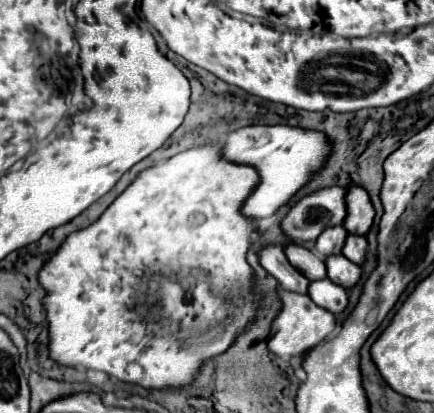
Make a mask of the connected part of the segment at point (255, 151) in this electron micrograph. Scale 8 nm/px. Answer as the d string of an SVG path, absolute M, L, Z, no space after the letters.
M284 124L244 126L240 130L230 132L230 136L224 142L224 158L232 162L252 164L260 172L258 188L254 190L254 194L250 194L250 198L242 206L242 212L256 220L274 216L280 206L288 204L288 200L312 180L312 174L320 170L324 154L328 154L328 142L324 142L324 134Z

